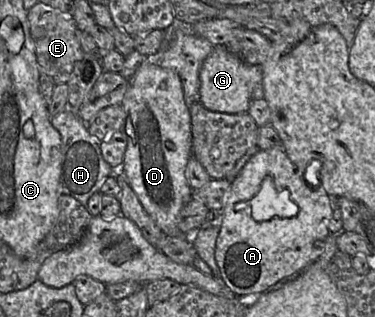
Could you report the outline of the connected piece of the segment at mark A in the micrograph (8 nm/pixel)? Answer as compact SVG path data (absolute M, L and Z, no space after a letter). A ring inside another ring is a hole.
M283 146L259 150L232 182L223 207L223 222L216 241L215 259L225 287L235 296L262 294L278 282L285 282L301 273L324 251L326 239L330 235L328 223L334 206L334 198L326 193L323 186L313 190L306 184ZM266 176L273 178L277 190L289 190L291 199L299 207L296 216L273 217L262 222L252 218L248 201L259 192ZM237 202L244 202L247 206L236 211Z

